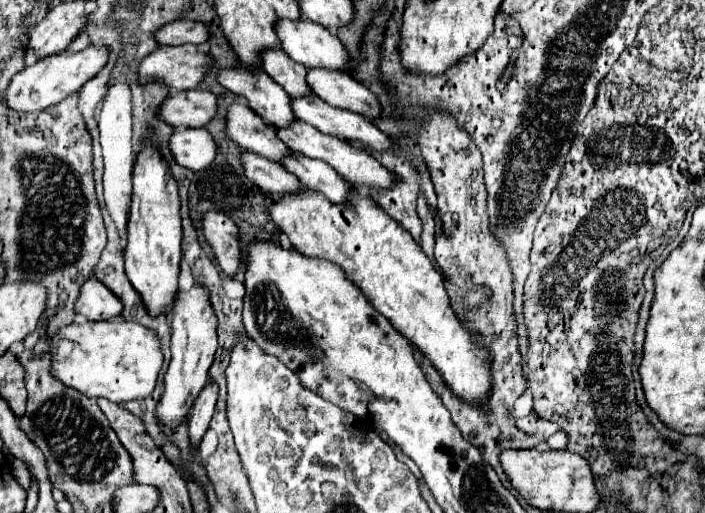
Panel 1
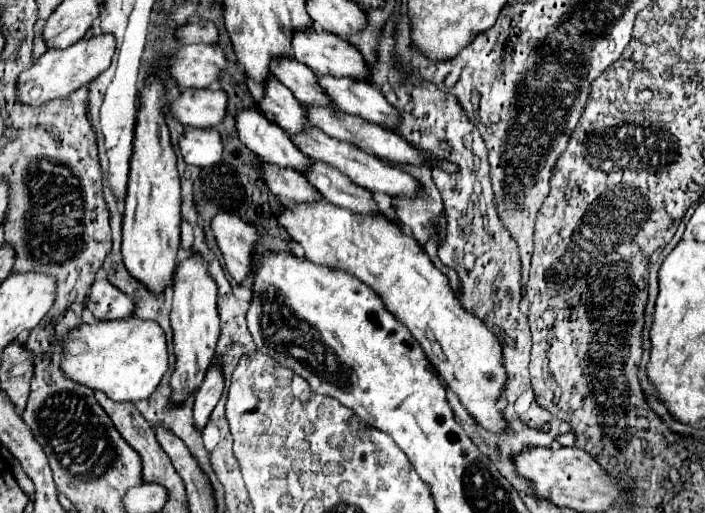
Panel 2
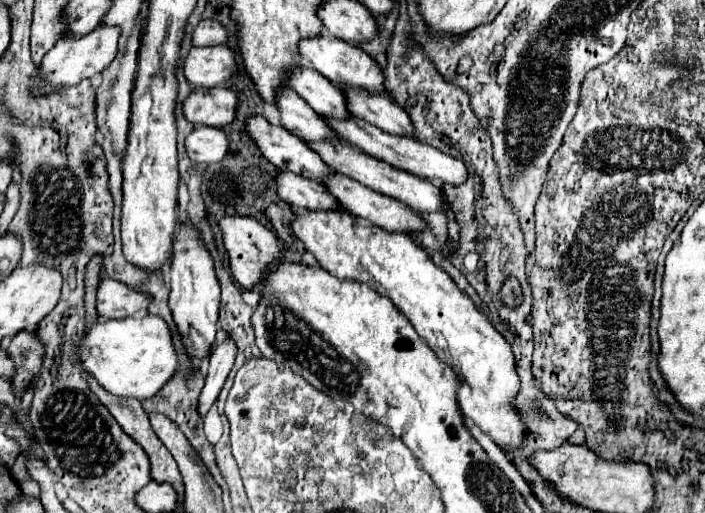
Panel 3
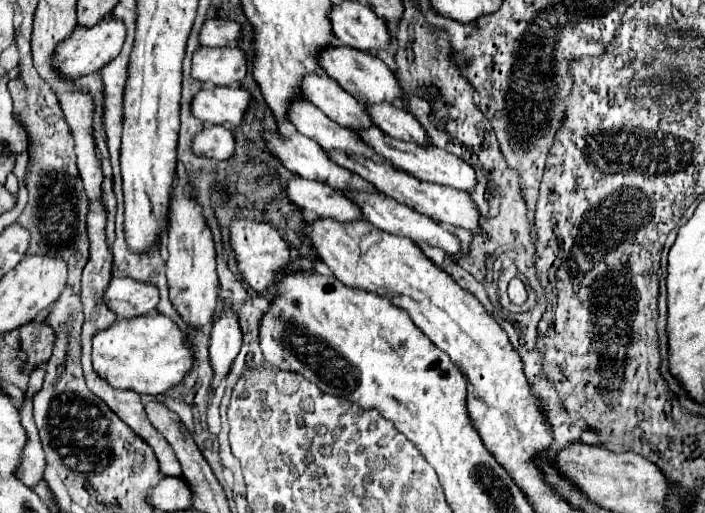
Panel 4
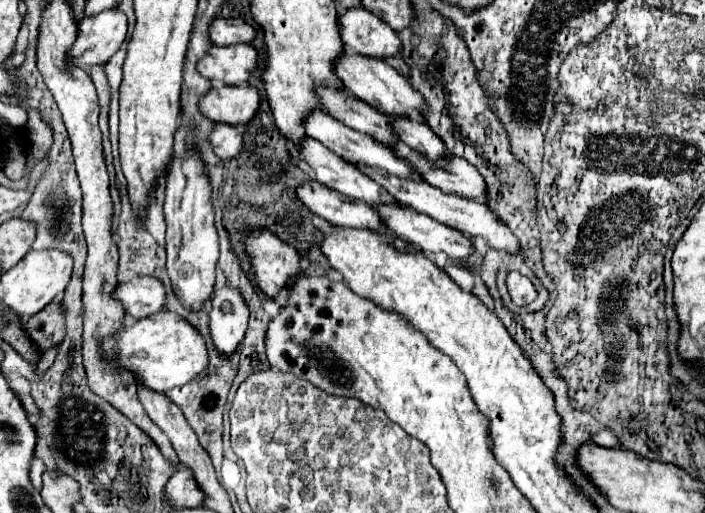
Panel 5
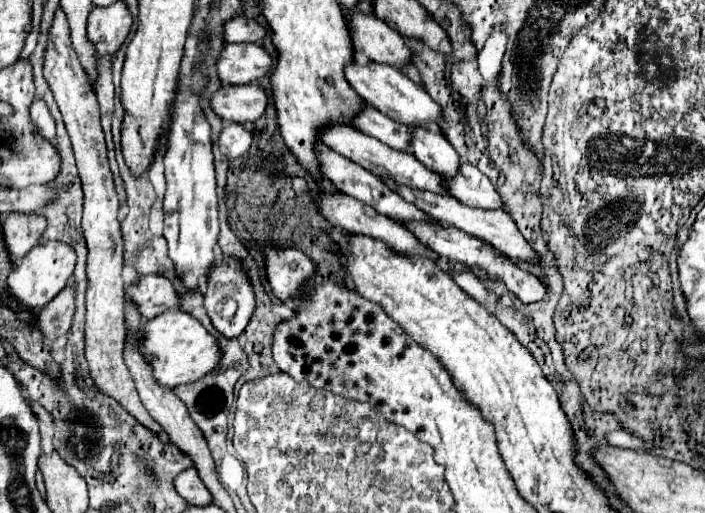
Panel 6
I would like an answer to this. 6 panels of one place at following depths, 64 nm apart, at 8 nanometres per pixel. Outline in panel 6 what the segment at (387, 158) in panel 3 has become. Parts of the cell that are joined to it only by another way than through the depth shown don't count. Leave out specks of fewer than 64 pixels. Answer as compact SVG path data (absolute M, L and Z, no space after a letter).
M464 162L464 168L460 168L460 176L456 176L456 180L448 180L446 176L444 180L450 194L456 196L462 204L482 210L504 210L500 194L476 166Z

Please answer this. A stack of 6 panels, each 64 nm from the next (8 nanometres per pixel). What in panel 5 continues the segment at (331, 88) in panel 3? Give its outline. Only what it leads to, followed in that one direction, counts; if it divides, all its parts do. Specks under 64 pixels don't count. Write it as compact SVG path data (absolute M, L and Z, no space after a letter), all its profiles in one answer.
M318 88L316 92L330 116L342 124L348 124L350 128L356 128L358 132L368 134L382 144L396 144L400 140L392 126L392 120L388 120L388 116L382 112L376 112L376 108L364 104L362 100L356 100L346 92L336 92L330 88Z

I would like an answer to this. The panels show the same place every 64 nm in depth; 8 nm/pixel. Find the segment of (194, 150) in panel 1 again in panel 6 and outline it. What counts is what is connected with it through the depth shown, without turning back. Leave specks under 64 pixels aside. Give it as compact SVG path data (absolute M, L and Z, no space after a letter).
M236 122L226 124L224 130L222 130L222 134L220 134L220 138L218 138L220 152L228 160L244 156L250 150L252 142L254 142L254 130L246 128L244 124L236 124Z

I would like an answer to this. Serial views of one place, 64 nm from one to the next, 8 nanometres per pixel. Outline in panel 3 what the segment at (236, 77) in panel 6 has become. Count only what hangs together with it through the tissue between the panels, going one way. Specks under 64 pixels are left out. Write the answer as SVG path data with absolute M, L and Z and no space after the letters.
M226 44L212 48L194 46L184 62L184 76L200 88L226 86L226 82L238 76L238 72L236 54Z

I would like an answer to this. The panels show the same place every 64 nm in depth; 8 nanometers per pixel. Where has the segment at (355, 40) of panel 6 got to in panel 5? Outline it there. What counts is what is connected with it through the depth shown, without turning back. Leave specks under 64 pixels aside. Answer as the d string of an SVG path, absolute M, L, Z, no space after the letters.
M350 8L338 18L346 54L362 54L370 58L392 58L402 54L398 34L378 16L364 8Z

